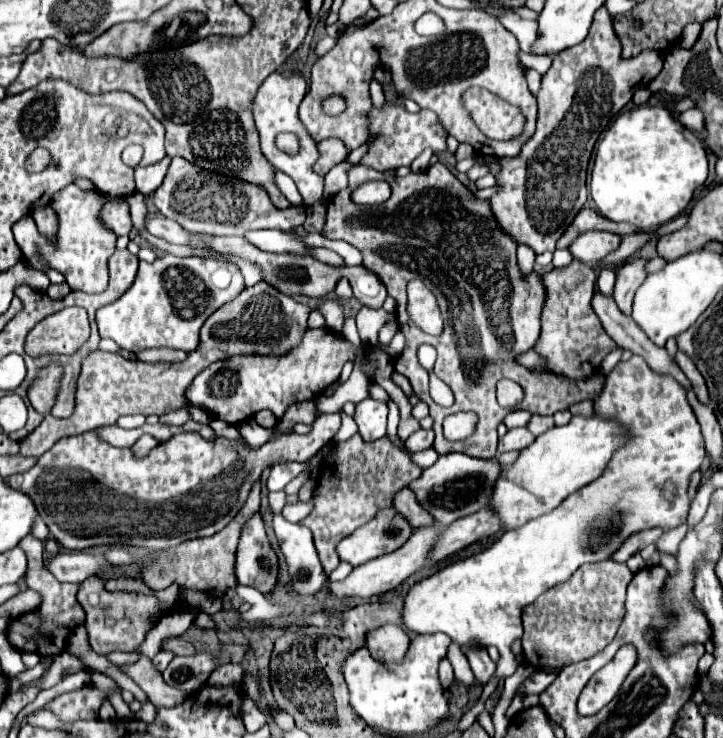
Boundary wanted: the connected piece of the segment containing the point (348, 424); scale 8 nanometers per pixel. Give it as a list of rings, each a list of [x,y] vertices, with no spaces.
[[[340,410],[339,413],[342,418],[342,424],[336,436],[334,437],[335,442],[345,441],[358,432],[358,428],[353,417],[345,414],[343,410]]]

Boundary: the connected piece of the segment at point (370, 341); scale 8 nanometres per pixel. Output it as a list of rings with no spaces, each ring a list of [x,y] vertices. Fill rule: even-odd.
[[[362,308],[356,316],[356,324],[358,324],[358,334],[362,338],[364,344],[368,346],[376,346],[378,344],[378,332],[380,328],[390,320],[390,312],[386,312],[384,308],[380,310],[372,310],[372,308]]]

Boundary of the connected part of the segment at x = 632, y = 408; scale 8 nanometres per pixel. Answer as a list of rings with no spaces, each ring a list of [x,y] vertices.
[[[632,356],[628,362],[618,362],[618,364],[614,366],[614,370],[606,374],[604,388],[602,388],[600,396],[594,398],[594,412],[598,412],[598,414],[602,414],[602,416],[612,416],[612,418],[622,420],[622,424],[626,424],[626,426],[630,428],[630,436],[632,436],[624,448],[620,448],[618,452],[614,452],[610,464],[606,466],[604,474],[602,474],[598,480],[586,484],[586,488],[580,488],[578,492],[574,492],[574,496],[568,496],[568,498],[566,498],[558,508],[554,508],[552,512],[542,514],[542,516],[538,516],[538,518],[534,518],[534,520],[528,520],[528,522],[526,522],[524,526],[520,526],[520,528],[506,530],[504,536],[502,536],[500,540],[496,540],[496,542],[494,542],[490,548],[486,548],[484,552],[474,554],[474,556],[470,556],[470,558],[466,558],[466,560],[458,560],[458,562],[454,562],[454,564],[448,564],[446,568],[438,570],[436,574],[432,574],[432,576],[420,580],[418,584],[414,584],[414,586],[410,588],[410,592],[408,592],[408,596],[406,596],[406,604],[404,604],[404,624],[406,624],[412,632],[416,632],[416,634],[444,632],[444,634],[448,634],[448,636],[452,638],[452,642],[458,642],[460,646],[478,642],[478,644],[482,644],[482,646],[496,646],[496,648],[498,648],[498,652],[500,652],[500,664],[498,664],[498,670],[496,670],[496,674],[492,676],[492,680],[488,680],[488,684],[484,686],[484,696],[494,694],[494,692],[500,688],[498,684],[502,684],[502,682],[504,682],[508,676],[512,676],[512,674],[516,672],[516,668],[518,668],[518,662],[516,662],[516,658],[514,658],[510,646],[512,646],[512,642],[514,642],[516,638],[522,636],[522,620],[520,620],[520,614],[522,614],[522,608],[524,608],[524,606],[532,604],[542,592],[554,588],[554,584],[562,584],[562,582],[570,580],[570,576],[572,576],[582,564],[590,564],[590,562],[600,562],[600,560],[612,558],[612,554],[614,554],[634,532],[640,532],[640,530],[646,530],[646,528],[672,530],[672,528],[676,528],[676,526],[680,526],[680,524],[684,524],[684,522],[688,520],[688,512],[690,512],[690,498],[688,498],[688,492],[686,492],[686,490],[688,490],[688,482],[690,482],[690,476],[700,468],[702,460],[706,458],[706,450],[704,450],[704,440],[702,440],[700,424],[698,424],[698,420],[696,420],[696,416],[694,416],[694,412],[692,412],[688,400],[686,400],[686,390],[684,390],[674,378],[670,378],[670,376],[660,376],[660,374],[652,372],[640,356]]]

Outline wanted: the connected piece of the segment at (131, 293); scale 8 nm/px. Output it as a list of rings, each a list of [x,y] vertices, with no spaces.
[[[172,254],[158,256],[152,264],[140,262],[140,270],[136,274],[134,284],[112,304],[98,308],[96,322],[102,338],[112,338],[120,348],[130,352],[140,352],[144,348],[169,347],[192,352],[198,347],[198,334],[204,320],[222,304],[230,302],[244,290],[244,276],[242,272],[228,262],[218,260],[204,260],[204,258],[178,258]]]

